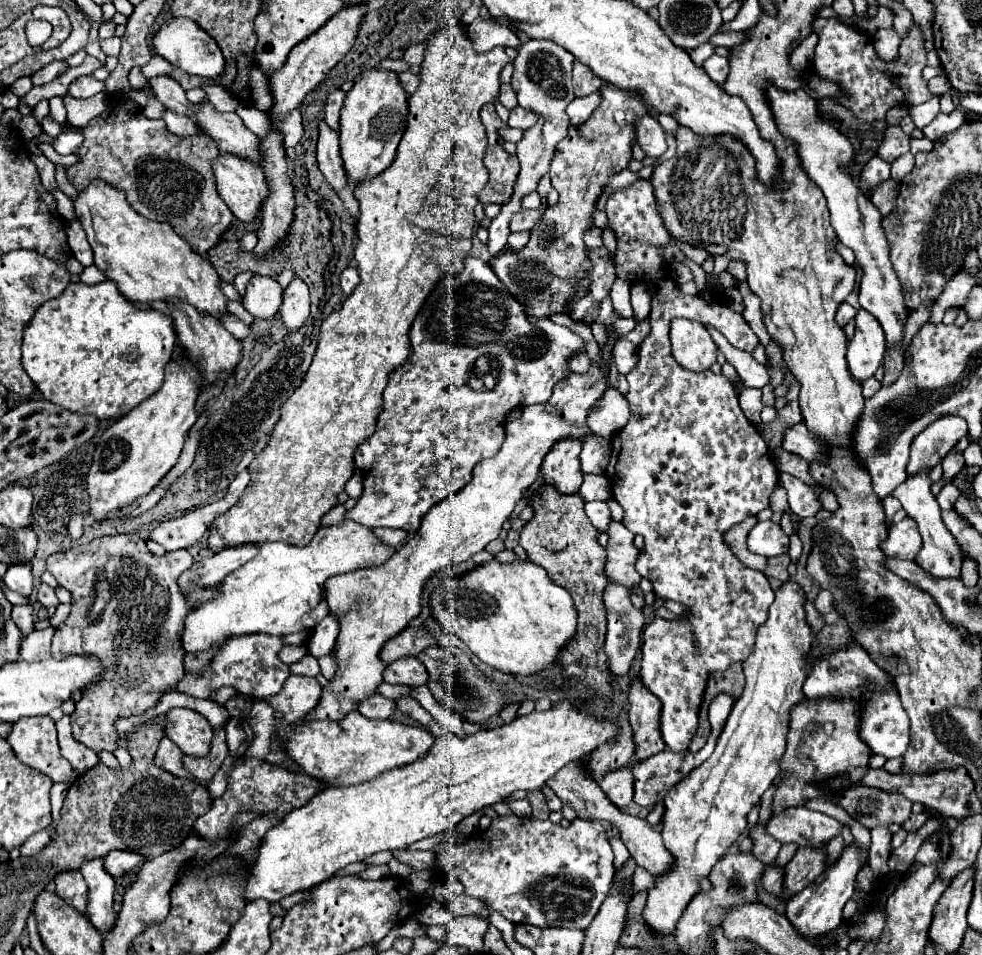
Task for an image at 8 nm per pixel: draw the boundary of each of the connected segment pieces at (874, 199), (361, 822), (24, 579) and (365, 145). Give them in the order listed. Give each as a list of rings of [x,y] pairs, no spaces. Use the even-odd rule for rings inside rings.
[[[892,178],[871,191],[871,203],[879,209],[879,213],[885,217],[895,209],[895,199],[898,197],[899,183]]]
[[[561,701],[559,705],[543,713],[519,717],[513,723],[497,729],[471,733],[463,739],[455,735],[443,735],[435,739],[433,749],[425,755],[425,759],[413,765],[403,765],[399,769],[389,769],[381,773],[381,777],[375,777],[373,781],[363,781],[361,785],[327,787],[325,791],[317,793],[307,805],[285,815],[285,819],[277,827],[273,827],[261,841],[257,861],[249,869],[245,899],[267,899],[271,903],[277,903],[291,893],[307,891],[323,883],[349,863],[363,861],[365,857],[379,851],[405,849],[407,845],[423,837],[445,833],[459,825],[461,819],[465,819],[473,811],[505,801],[519,789],[541,789],[547,783],[547,779],[551,779],[561,767],[587,757],[597,745],[609,743],[615,737],[615,723],[597,721],[585,711],[577,711],[569,701]]]
[[[17,563],[17,565],[7,565],[7,573],[3,577],[5,585],[25,597],[31,595],[33,587],[33,577],[31,577],[31,565],[27,563]]]
[[[369,69],[361,73],[361,79],[351,87],[341,109],[341,157],[351,185],[385,171],[393,159],[397,145],[407,129],[407,99],[401,81],[395,71]]]

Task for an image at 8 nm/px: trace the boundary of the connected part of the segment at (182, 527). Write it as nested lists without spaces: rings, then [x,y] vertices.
[[[243,471],[239,473],[233,483],[231,489],[227,491],[227,495],[203,509],[195,509],[189,511],[177,519],[159,523],[159,527],[151,533],[151,539],[155,539],[159,545],[163,545],[167,551],[177,551],[177,549],[189,549],[191,545],[195,545],[203,533],[207,531],[209,523],[223,515],[245,491],[245,487],[249,485],[249,473]]]

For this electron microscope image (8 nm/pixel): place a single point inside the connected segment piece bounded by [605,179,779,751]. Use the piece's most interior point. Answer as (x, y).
(688, 466)

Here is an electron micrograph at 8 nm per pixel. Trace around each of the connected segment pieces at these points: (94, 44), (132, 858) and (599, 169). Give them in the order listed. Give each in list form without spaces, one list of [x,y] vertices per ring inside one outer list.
[[[81,11],[87,20],[91,24],[88,43],[85,46],[87,53],[91,53],[91,55],[95,55],[97,59],[101,59],[101,61],[105,61],[105,55],[101,53],[101,49],[99,49],[99,28],[101,27],[101,23],[93,21],[85,11]]]
[[[111,851],[105,857],[105,869],[113,875],[113,877],[123,877],[125,873],[129,873],[135,867],[141,867],[147,859],[141,857],[139,853],[131,853],[131,851]]]
[[[603,85],[599,89],[601,103],[585,121],[585,125],[569,127],[569,135],[557,145],[551,159],[551,185],[559,193],[559,201],[547,207],[541,221],[531,229],[531,239],[521,251],[503,251],[491,259],[491,269],[499,281],[525,305],[529,321],[547,319],[553,313],[569,313],[569,301],[577,297],[577,285],[585,289],[585,273],[589,273],[587,247],[583,233],[593,225],[593,211],[609,177],[627,169],[633,159],[635,123],[647,115],[649,107],[641,101],[641,93]]]

